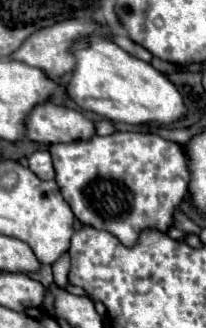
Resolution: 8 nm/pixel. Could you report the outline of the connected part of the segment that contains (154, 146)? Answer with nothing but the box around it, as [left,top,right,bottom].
[49,132,189,246]

